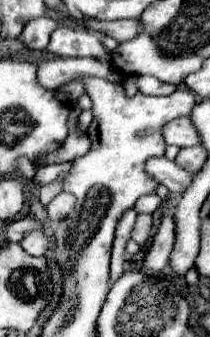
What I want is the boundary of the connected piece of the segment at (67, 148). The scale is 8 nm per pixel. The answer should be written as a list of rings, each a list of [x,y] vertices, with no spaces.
[[[76,103],[71,106],[71,112],[67,121],[68,135],[64,143],[55,152],[41,157],[39,167],[54,163],[73,161],[77,156],[83,156],[89,150],[89,138],[86,134],[77,131],[78,117],[81,109]]]

